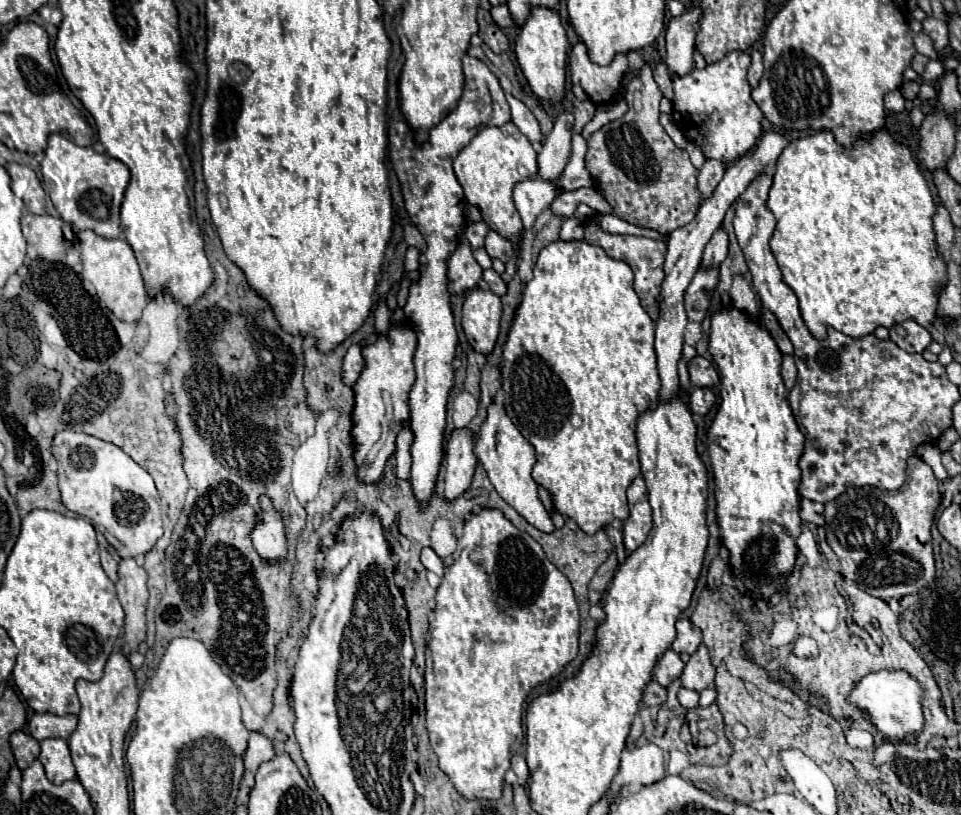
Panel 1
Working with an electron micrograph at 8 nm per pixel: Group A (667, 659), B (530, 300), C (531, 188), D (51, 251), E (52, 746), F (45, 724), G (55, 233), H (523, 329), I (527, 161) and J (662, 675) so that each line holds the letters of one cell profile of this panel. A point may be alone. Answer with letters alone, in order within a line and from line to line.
A J
B H
C
D G
E
F
I

